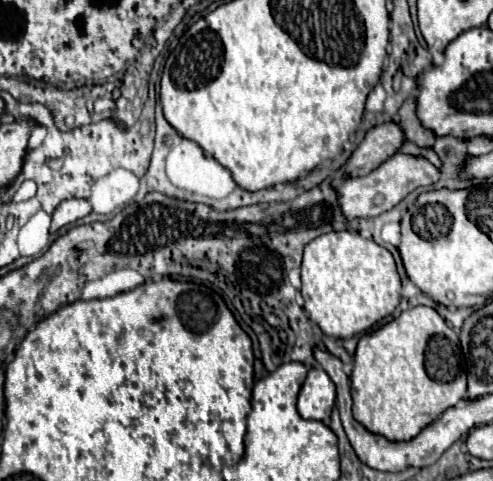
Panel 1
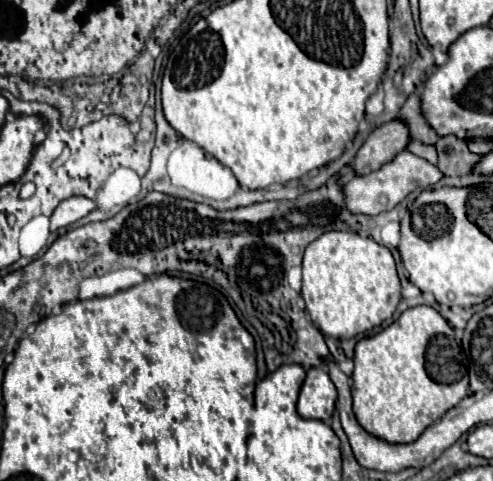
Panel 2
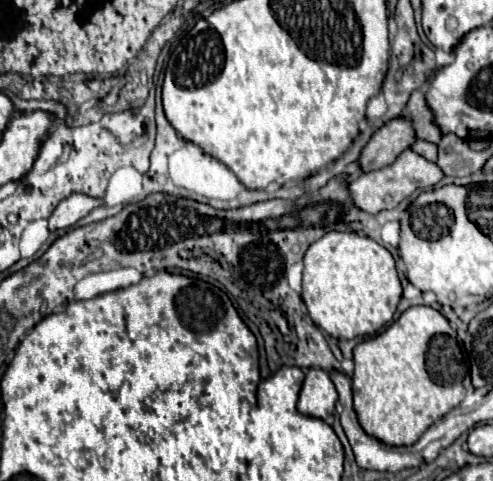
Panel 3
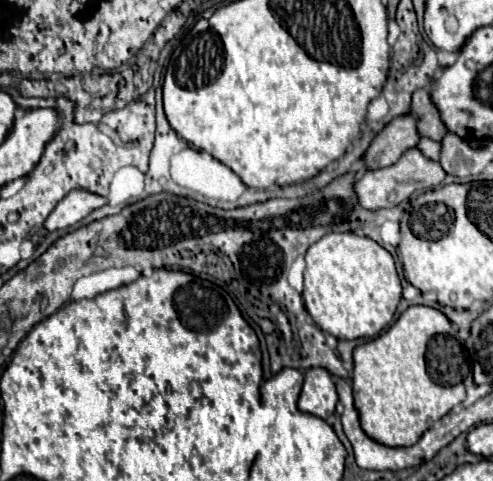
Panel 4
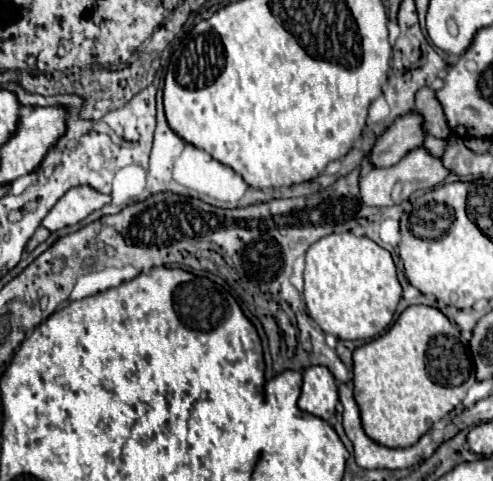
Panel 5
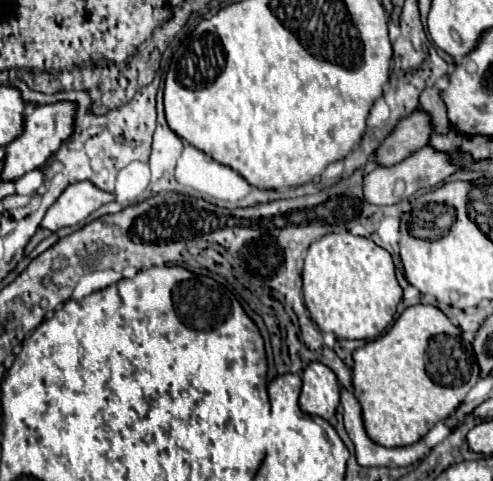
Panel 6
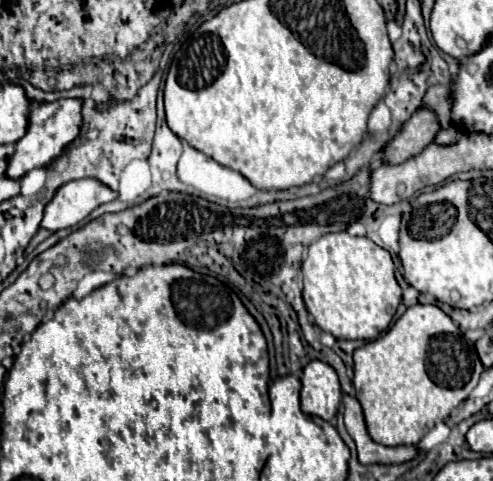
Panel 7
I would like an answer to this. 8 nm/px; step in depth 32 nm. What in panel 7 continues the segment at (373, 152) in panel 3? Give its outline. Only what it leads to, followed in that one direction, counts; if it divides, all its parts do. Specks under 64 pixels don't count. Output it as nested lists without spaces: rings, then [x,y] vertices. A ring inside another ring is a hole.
[[[420,108],[416,110],[400,128],[400,132],[386,142],[382,148],[386,164],[400,164],[416,154],[420,154],[438,134],[440,126],[434,112]]]

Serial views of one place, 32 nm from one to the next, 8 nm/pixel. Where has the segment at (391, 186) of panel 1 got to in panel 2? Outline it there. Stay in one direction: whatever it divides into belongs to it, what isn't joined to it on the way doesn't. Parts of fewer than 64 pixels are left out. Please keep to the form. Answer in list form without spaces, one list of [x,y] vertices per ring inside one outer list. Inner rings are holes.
[[[400,152],[394,160],[384,164],[382,168],[366,174],[366,176],[356,176],[350,182],[342,186],[346,208],[350,214],[364,214],[364,216],[376,216],[384,210],[392,210],[396,204],[400,204],[412,190],[416,188],[428,188],[434,186],[442,178],[442,172],[436,170],[428,160],[414,156],[410,152]]]

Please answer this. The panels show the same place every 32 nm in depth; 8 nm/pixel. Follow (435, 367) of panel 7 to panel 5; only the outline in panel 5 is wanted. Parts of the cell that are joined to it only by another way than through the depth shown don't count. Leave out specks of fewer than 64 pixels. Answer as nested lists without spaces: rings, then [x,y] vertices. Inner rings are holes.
[[[410,306],[410,308],[406,308],[406,310],[398,316],[398,320],[396,320],[382,336],[378,336],[378,338],[374,338],[374,340],[362,344],[360,348],[356,348],[356,350],[354,350],[354,378],[352,378],[352,384],[354,384],[354,400],[356,400],[358,408],[360,408],[360,418],[362,418],[362,428],[364,428],[364,432],[366,432],[372,440],[376,440],[378,444],[384,444],[384,446],[390,446],[390,448],[412,446],[412,444],[416,444],[416,440],[420,440],[420,438],[432,428],[434,422],[438,422],[438,420],[442,420],[446,414],[450,414],[450,412],[464,400],[466,390],[476,382],[476,380],[470,380],[470,376],[472,376],[472,362],[468,360],[468,352],[466,352],[464,344],[462,344],[462,350],[460,350],[460,344],[462,344],[462,342],[460,342],[460,332],[450,324],[450,320],[448,320],[438,308],[432,308],[432,306]]]

